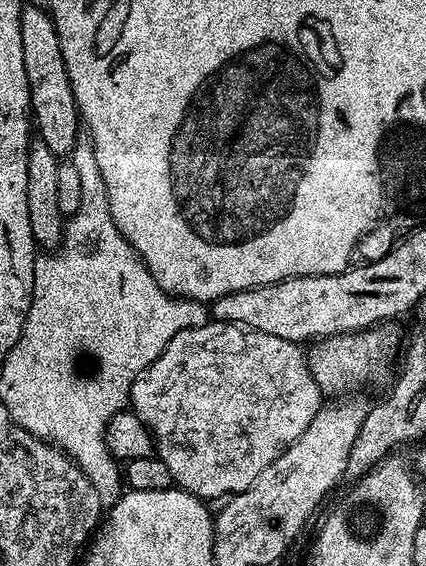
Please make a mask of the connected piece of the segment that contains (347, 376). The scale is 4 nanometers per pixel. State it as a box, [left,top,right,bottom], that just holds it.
[306,321,402,397]

